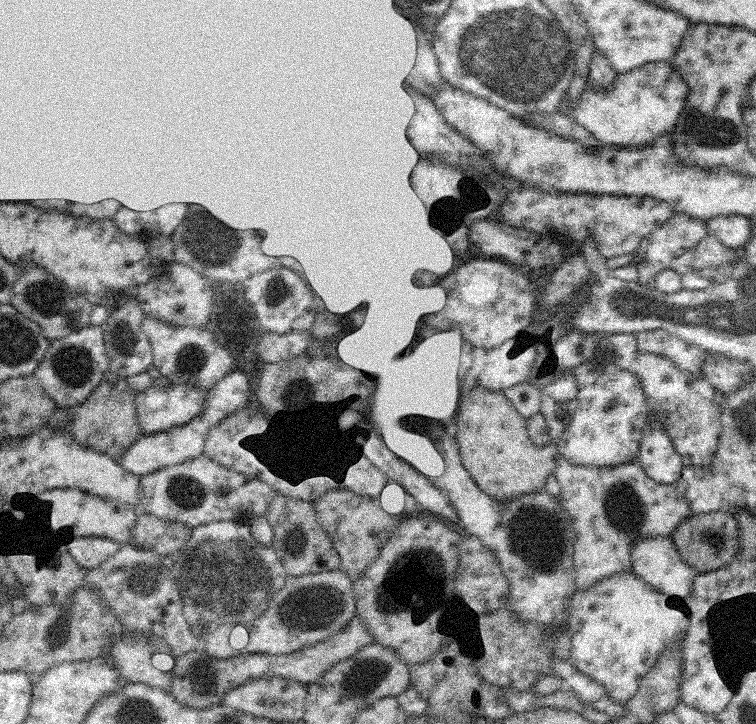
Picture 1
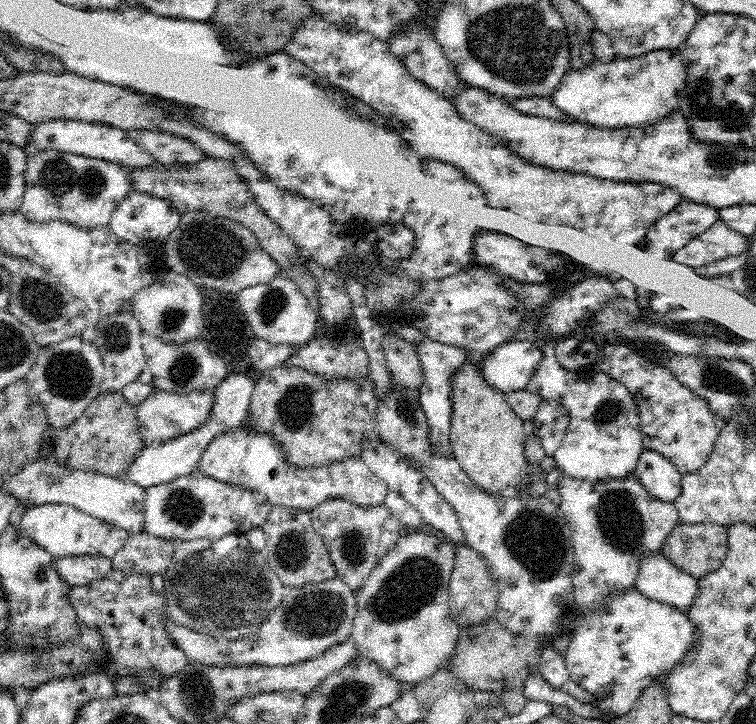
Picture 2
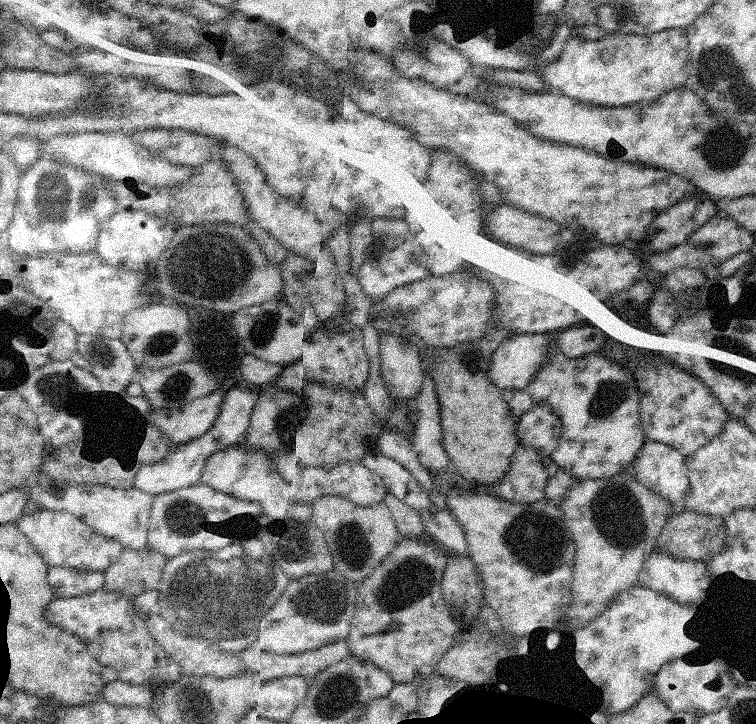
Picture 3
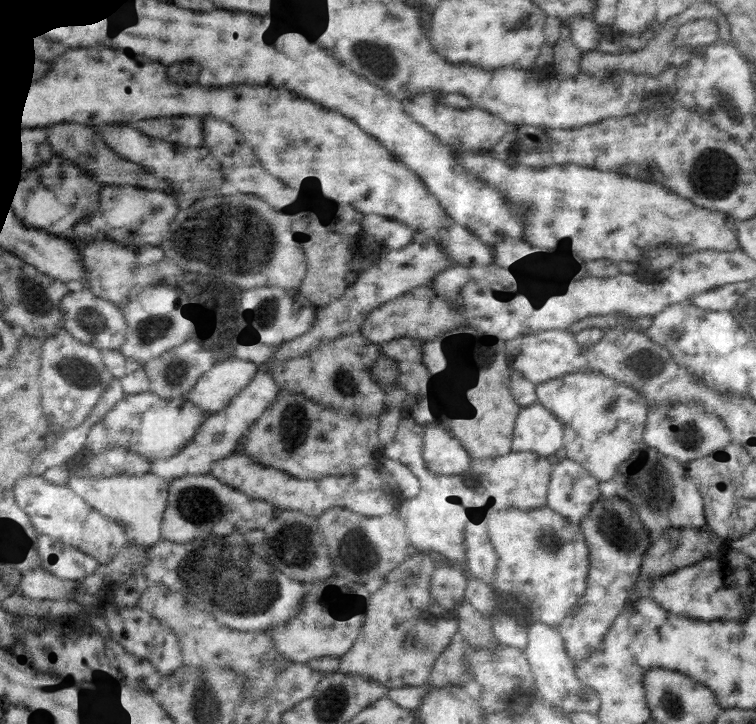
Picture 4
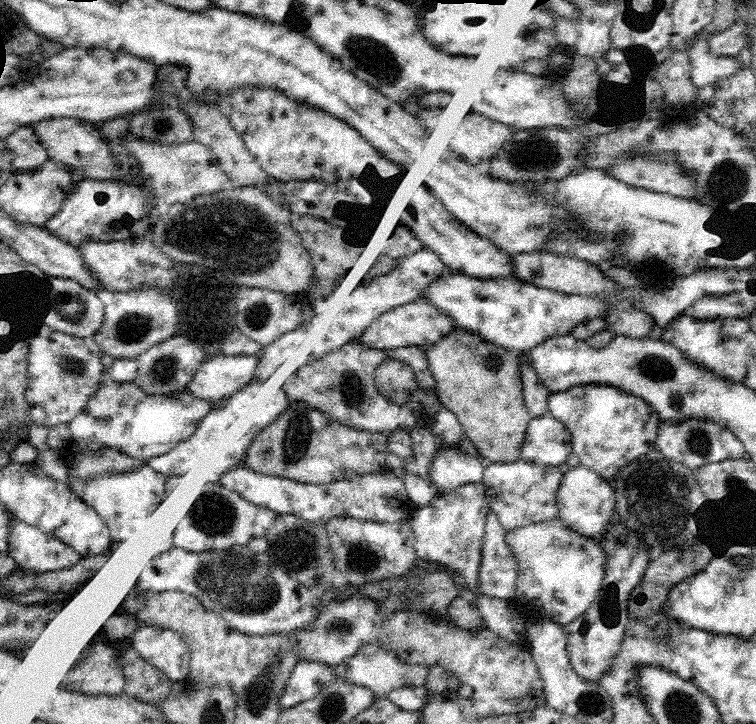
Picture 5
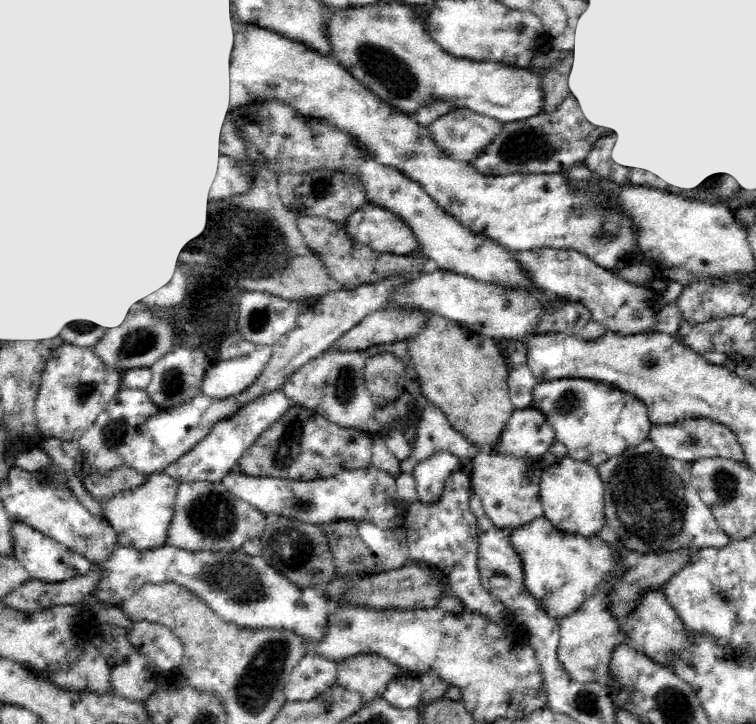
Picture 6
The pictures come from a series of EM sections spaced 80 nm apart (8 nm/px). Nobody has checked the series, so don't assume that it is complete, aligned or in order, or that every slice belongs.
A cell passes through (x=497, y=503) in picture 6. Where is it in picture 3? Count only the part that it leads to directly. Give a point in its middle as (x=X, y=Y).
(x=524, y=484)

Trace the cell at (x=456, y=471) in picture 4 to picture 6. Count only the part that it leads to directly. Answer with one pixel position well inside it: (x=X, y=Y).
(x=429, y=477)

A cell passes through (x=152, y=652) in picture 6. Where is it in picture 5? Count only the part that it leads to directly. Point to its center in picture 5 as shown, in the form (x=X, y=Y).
(x=163, y=648)

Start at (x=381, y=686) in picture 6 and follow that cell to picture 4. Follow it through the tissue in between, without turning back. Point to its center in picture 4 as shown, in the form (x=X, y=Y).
(x=403, y=606)

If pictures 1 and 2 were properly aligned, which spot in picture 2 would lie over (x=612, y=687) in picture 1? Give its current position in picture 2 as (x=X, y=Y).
(x=610, y=693)

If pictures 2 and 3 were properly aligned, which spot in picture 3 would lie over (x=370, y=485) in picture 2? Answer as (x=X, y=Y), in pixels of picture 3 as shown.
(x=366, y=482)

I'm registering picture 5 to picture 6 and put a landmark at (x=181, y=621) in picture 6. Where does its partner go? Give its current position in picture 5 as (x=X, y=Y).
(x=190, y=627)

